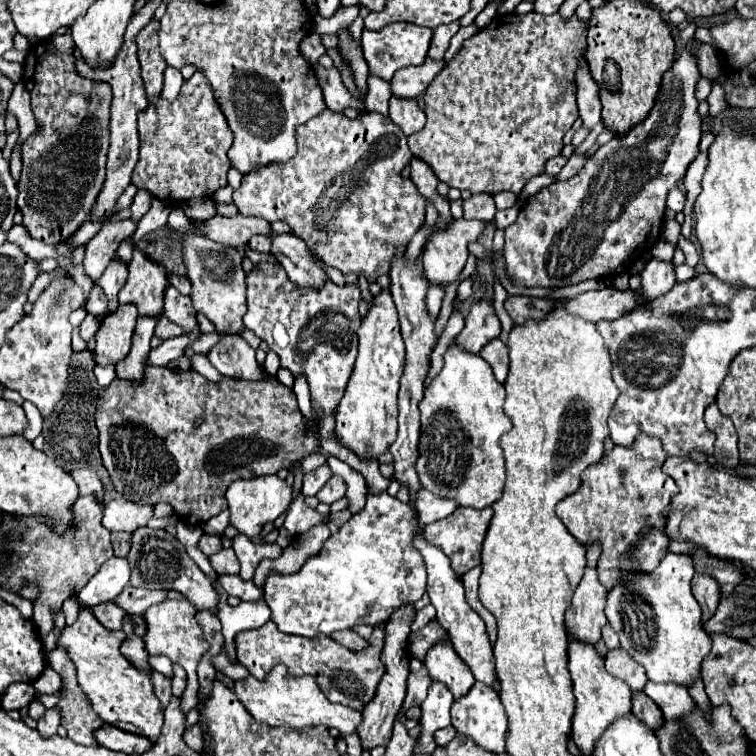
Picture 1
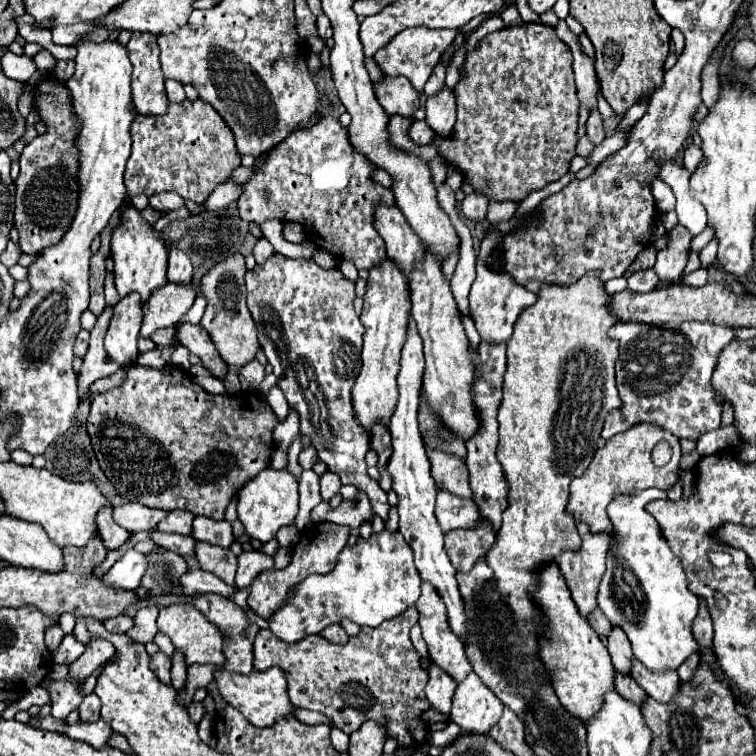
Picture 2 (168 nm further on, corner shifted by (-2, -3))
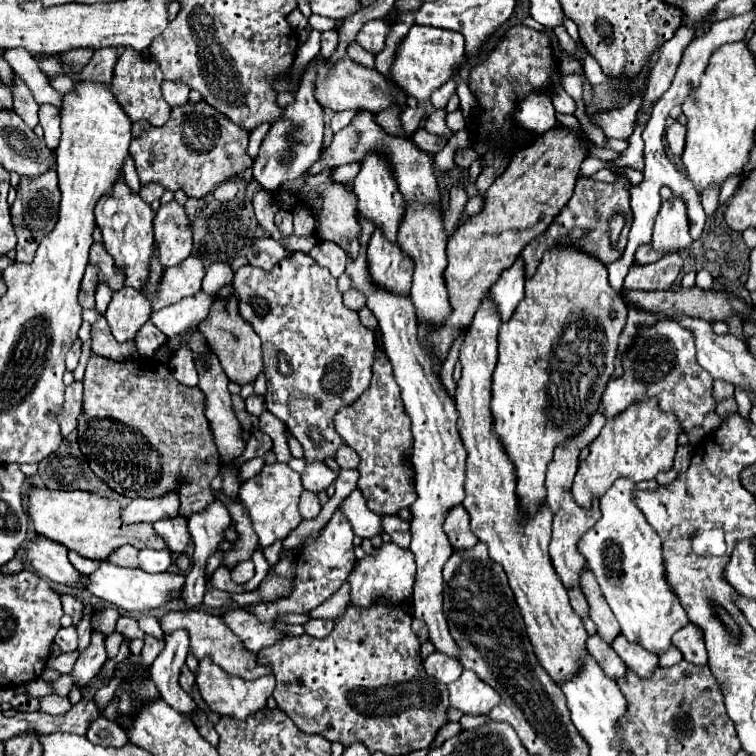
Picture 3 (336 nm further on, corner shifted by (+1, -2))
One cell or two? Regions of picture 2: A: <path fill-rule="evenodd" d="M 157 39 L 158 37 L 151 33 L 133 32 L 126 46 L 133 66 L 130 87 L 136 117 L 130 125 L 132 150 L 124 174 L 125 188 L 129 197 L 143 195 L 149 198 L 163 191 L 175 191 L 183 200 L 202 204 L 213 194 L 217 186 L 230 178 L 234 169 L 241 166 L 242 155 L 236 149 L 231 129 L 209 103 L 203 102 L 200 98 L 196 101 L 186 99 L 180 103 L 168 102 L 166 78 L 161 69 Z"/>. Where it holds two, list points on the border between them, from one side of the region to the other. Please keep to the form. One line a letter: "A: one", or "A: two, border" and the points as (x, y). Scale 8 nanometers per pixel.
A: two, border (168, 102), (167, 111), (163, 114), (136, 114)

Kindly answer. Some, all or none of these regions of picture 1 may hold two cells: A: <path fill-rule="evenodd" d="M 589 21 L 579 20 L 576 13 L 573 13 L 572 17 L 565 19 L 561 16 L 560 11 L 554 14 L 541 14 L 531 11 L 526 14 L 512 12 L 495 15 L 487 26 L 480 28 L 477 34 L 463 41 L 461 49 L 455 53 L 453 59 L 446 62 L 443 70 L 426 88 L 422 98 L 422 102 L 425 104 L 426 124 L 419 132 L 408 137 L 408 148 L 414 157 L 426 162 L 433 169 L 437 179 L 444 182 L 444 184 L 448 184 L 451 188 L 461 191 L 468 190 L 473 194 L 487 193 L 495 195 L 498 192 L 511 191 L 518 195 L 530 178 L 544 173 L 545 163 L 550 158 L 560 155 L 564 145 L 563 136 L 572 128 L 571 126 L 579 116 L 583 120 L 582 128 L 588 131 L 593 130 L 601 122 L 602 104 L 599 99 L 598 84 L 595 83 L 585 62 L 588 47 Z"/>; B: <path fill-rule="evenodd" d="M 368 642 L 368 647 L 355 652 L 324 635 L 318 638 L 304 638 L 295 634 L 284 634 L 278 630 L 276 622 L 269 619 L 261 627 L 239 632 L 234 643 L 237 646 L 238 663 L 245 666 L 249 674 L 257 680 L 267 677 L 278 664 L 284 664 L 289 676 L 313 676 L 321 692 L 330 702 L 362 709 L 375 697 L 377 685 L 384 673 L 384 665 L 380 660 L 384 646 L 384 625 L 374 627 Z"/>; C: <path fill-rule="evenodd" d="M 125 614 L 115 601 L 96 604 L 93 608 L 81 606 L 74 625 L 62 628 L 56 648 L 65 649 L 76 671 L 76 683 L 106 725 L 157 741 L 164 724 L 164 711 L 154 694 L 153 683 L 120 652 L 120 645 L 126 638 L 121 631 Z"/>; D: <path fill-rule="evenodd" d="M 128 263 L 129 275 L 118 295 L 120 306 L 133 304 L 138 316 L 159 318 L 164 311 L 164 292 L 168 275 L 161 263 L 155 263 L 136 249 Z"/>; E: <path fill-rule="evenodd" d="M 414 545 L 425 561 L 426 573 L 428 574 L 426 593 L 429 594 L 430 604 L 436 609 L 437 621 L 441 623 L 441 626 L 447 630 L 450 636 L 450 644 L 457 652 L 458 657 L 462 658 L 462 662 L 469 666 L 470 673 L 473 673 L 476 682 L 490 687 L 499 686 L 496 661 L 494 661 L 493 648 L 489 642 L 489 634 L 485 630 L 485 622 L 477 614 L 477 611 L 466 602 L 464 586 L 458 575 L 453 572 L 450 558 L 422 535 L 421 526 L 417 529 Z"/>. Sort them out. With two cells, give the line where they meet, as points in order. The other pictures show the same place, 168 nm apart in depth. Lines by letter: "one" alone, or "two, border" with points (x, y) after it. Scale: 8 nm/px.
A: two, border (584, 61), (575, 71), (575, 104), (580, 115)
B: one
C: two, border (90, 608), (93, 616), (102, 625), (106, 628), (120, 631)
D: one
E: one

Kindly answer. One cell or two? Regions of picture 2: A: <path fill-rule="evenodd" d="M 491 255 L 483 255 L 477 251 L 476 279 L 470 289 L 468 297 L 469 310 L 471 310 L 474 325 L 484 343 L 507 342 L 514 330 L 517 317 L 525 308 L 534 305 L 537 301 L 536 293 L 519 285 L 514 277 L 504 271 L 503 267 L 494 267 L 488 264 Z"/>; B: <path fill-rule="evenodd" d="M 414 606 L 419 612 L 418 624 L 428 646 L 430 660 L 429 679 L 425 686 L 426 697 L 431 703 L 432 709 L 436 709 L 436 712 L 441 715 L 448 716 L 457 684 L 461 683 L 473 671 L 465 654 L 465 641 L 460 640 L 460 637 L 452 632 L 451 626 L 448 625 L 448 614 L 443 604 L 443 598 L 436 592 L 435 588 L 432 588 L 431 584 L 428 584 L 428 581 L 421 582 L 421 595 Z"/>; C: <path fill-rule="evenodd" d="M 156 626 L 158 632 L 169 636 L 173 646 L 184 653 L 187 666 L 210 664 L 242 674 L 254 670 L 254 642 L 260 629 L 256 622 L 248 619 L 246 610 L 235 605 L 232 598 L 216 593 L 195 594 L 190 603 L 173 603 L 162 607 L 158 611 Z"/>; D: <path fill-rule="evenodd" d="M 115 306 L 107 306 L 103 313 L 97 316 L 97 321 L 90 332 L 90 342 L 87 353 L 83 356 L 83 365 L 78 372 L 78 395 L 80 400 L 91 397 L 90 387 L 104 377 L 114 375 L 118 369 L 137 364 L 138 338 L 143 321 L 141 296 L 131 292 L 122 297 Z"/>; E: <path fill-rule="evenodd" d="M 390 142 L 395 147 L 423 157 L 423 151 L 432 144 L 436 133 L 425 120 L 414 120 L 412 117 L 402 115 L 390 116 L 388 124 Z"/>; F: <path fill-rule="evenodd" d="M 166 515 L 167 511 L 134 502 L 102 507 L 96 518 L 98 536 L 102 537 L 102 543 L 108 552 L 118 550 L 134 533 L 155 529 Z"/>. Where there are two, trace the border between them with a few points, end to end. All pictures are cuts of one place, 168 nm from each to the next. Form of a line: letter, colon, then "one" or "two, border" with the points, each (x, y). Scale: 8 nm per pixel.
A: one
B: two, border (430, 662), (434, 662), (457, 683)
C: two, border (191, 602), (220, 630), (223, 637), (222, 651), (225, 658), (223, 666)
D: two, border (113, 306), (103, 343), (107, 355), (122, 367)
E: two, border (413, 119), (408, 128), (408, 136), (416, 144), (421, 145)
F: two, border (113, 507), (111, 512), (112, 519), (131, 534)

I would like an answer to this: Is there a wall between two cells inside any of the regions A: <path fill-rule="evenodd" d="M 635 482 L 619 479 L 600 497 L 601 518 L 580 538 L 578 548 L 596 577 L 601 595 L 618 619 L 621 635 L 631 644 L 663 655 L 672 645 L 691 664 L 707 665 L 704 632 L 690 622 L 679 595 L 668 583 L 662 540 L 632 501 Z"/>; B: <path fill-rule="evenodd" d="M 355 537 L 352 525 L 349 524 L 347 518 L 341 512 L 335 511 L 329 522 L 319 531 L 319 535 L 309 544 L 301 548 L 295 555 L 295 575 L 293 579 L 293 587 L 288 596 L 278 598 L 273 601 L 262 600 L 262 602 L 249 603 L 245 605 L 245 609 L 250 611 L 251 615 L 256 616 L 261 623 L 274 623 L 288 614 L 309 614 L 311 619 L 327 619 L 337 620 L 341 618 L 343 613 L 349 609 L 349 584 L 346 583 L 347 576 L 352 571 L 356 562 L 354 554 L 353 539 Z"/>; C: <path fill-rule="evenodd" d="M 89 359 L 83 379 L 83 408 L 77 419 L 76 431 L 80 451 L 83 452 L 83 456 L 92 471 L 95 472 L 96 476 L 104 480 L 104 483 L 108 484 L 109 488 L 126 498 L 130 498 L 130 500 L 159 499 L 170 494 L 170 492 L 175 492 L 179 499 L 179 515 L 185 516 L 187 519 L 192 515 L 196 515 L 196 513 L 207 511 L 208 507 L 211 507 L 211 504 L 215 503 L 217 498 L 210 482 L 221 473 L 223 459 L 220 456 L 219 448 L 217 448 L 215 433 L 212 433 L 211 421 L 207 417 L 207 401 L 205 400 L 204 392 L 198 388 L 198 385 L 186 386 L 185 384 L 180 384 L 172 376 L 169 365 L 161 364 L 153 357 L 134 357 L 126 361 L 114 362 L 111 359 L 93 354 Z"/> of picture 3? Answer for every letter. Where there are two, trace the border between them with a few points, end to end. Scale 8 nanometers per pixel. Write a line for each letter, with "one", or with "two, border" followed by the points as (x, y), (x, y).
A: two, border (689, 622), (674, 633), (671, 638), (673, 644)
B: two, border (345, 583), (326, 599), (308, 613)
C: one

